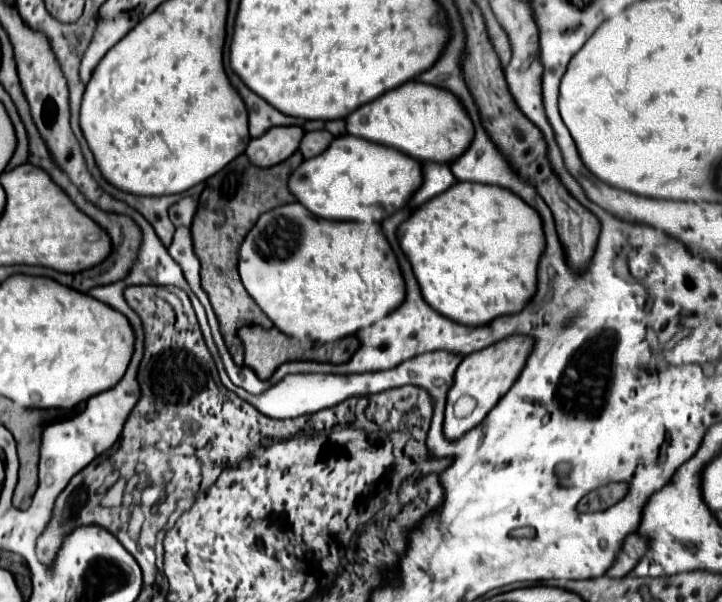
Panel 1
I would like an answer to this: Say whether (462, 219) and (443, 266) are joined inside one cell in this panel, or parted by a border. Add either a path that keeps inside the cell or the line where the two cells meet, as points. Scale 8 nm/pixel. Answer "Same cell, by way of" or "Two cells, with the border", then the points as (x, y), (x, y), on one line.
Same cell, by way of (453, 232)

